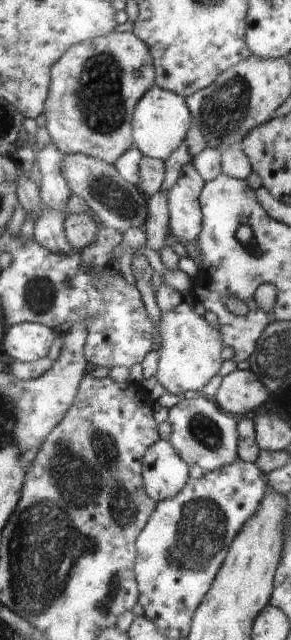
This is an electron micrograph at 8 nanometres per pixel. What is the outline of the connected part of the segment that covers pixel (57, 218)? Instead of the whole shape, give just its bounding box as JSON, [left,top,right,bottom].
[34,208,73,254]

